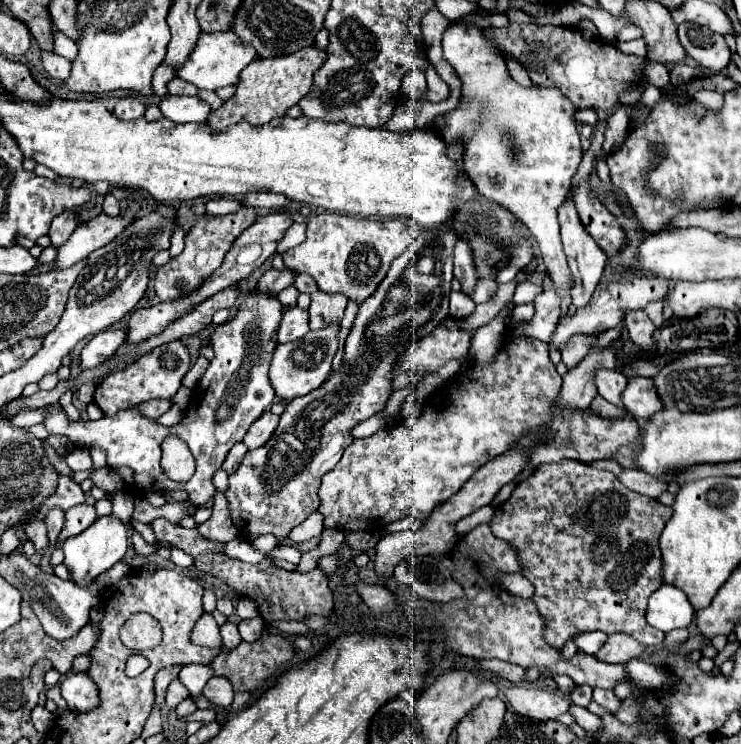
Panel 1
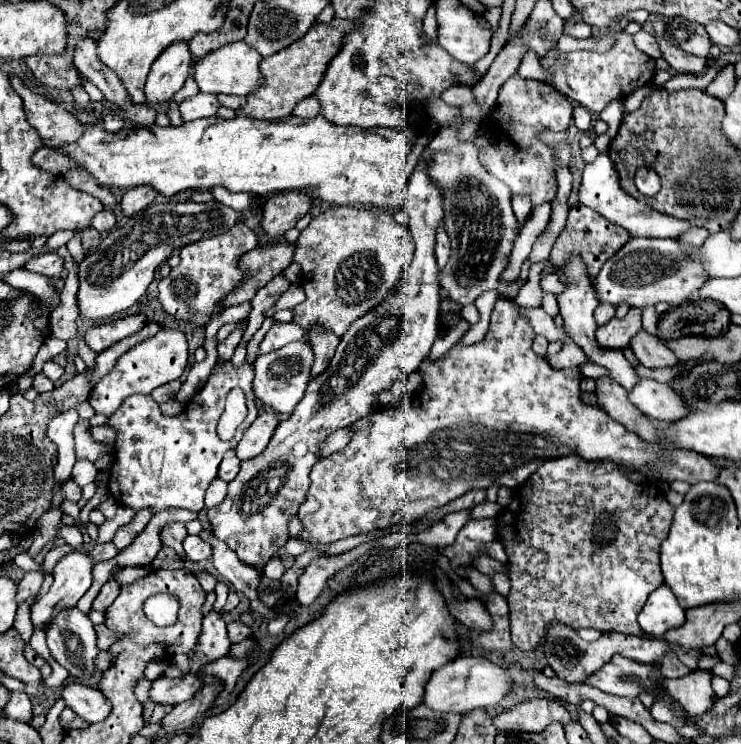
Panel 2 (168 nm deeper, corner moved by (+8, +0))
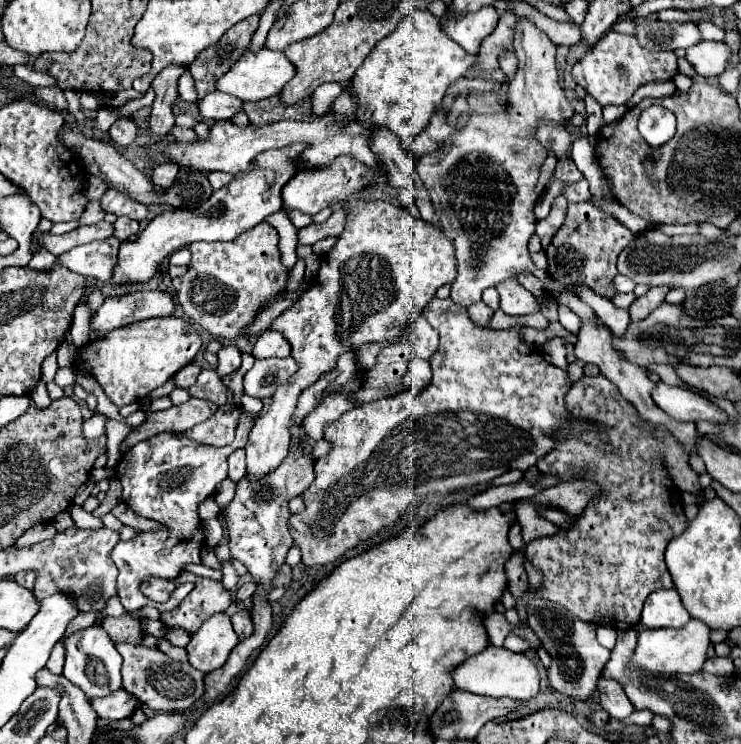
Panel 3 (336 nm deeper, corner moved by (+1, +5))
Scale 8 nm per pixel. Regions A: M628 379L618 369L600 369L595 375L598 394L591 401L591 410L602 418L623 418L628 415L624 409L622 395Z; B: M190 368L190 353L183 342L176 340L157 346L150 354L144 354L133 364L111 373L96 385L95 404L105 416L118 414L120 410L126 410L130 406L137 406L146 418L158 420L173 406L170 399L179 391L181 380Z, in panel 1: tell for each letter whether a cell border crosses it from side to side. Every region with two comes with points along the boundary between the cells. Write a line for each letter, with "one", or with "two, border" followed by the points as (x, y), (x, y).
A: two, border (598, 394), (613, 405), (623, 409)
B: two, border (169, 399), (151, 398), (136, 405)

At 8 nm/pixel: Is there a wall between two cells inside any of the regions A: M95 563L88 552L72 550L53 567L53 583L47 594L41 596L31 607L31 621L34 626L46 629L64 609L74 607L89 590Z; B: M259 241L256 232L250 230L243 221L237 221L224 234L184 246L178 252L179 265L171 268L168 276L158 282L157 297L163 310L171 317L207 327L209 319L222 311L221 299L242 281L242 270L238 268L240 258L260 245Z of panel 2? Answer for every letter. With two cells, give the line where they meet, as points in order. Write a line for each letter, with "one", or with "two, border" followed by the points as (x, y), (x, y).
A: one
B: one

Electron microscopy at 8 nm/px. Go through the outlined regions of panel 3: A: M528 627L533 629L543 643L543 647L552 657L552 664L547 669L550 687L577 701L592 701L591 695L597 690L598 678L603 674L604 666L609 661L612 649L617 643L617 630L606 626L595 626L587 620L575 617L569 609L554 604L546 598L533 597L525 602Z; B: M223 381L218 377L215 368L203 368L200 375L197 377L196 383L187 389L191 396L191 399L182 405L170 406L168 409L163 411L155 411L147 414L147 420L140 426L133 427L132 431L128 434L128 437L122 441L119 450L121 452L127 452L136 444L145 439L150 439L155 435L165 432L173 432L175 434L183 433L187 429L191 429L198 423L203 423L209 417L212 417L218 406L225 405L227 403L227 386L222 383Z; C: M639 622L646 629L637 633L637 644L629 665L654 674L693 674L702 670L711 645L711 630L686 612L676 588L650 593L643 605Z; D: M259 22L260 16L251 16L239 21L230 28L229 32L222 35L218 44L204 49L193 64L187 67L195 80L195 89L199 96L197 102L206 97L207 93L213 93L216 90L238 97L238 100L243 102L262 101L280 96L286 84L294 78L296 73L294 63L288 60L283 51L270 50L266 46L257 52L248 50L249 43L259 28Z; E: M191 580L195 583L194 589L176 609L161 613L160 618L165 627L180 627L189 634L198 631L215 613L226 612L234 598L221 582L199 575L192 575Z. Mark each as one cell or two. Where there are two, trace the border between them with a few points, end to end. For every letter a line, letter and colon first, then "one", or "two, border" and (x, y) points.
A: two, border (597, 626), (596, 639), (610, 652)
B: two, border (191, 398), (206, 398), (219, 405)
C: two, border (691, 618), (686, 624), (678, 628), (646, 628)
D: two, border (247, 50), (215, 82), (217, 89)
E: one

